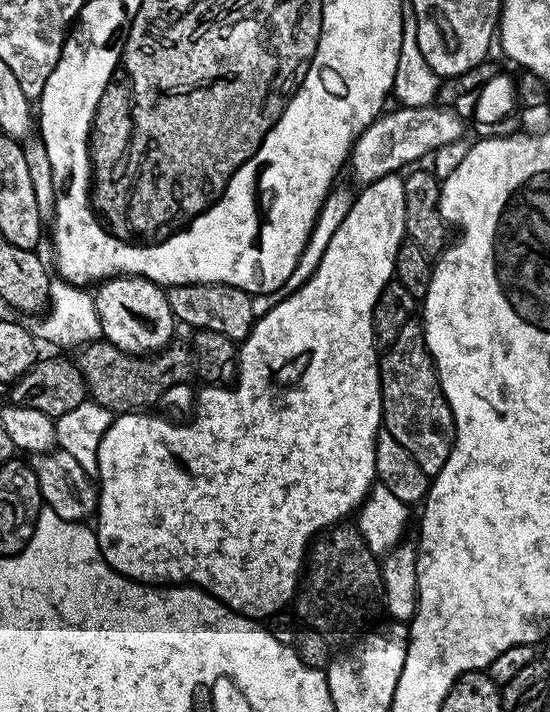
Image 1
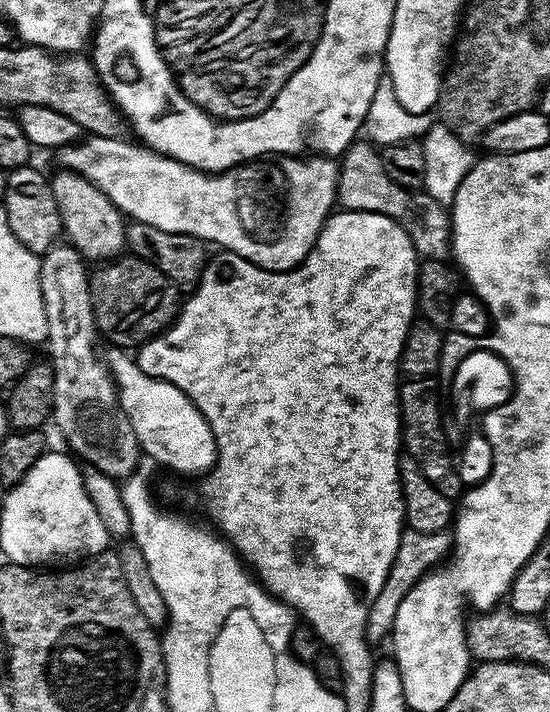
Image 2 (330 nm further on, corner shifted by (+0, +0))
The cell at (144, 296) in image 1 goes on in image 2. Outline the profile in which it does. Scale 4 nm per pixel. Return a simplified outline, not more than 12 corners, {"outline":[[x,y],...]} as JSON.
{"outline":[[77,172],[51,177],[60,227],[88,262],[126,248],[126,220]]}

